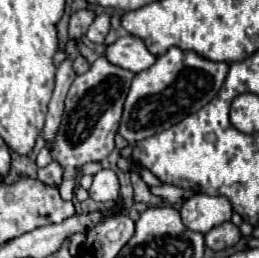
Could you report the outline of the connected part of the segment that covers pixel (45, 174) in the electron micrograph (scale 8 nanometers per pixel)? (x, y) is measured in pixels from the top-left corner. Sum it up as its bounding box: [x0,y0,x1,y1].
[37,163,63,185]

